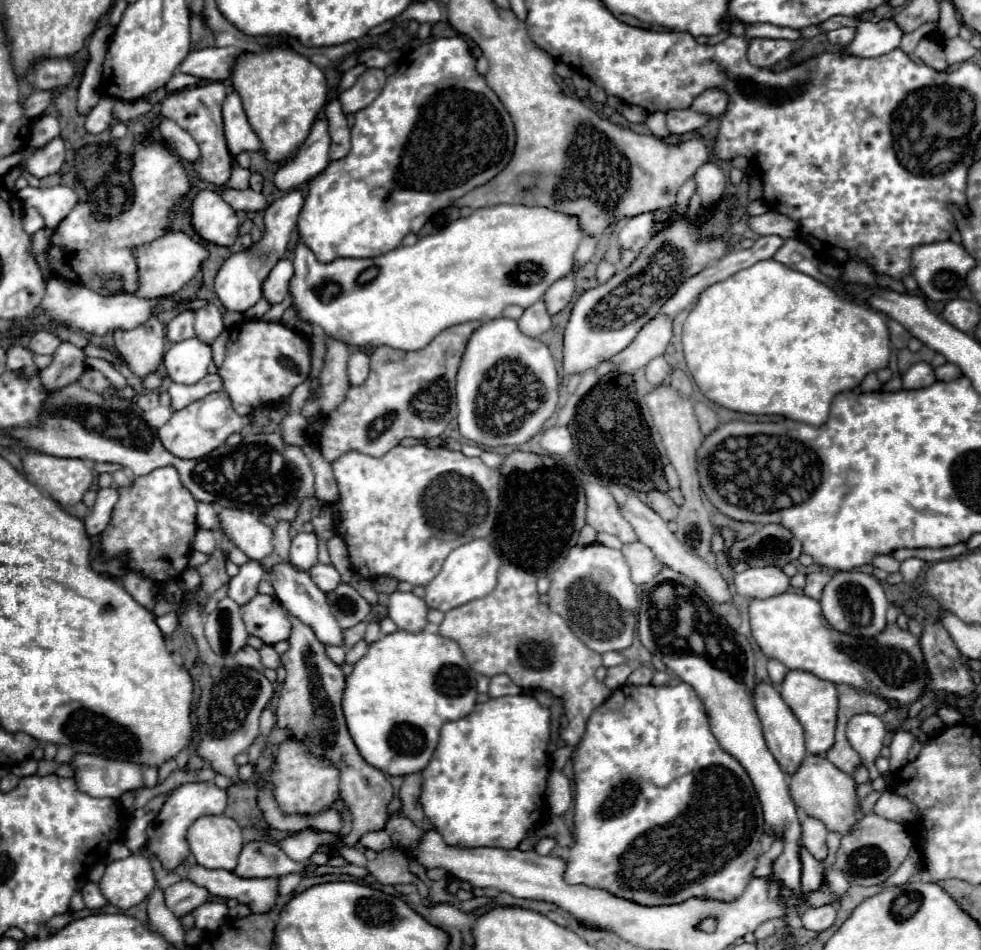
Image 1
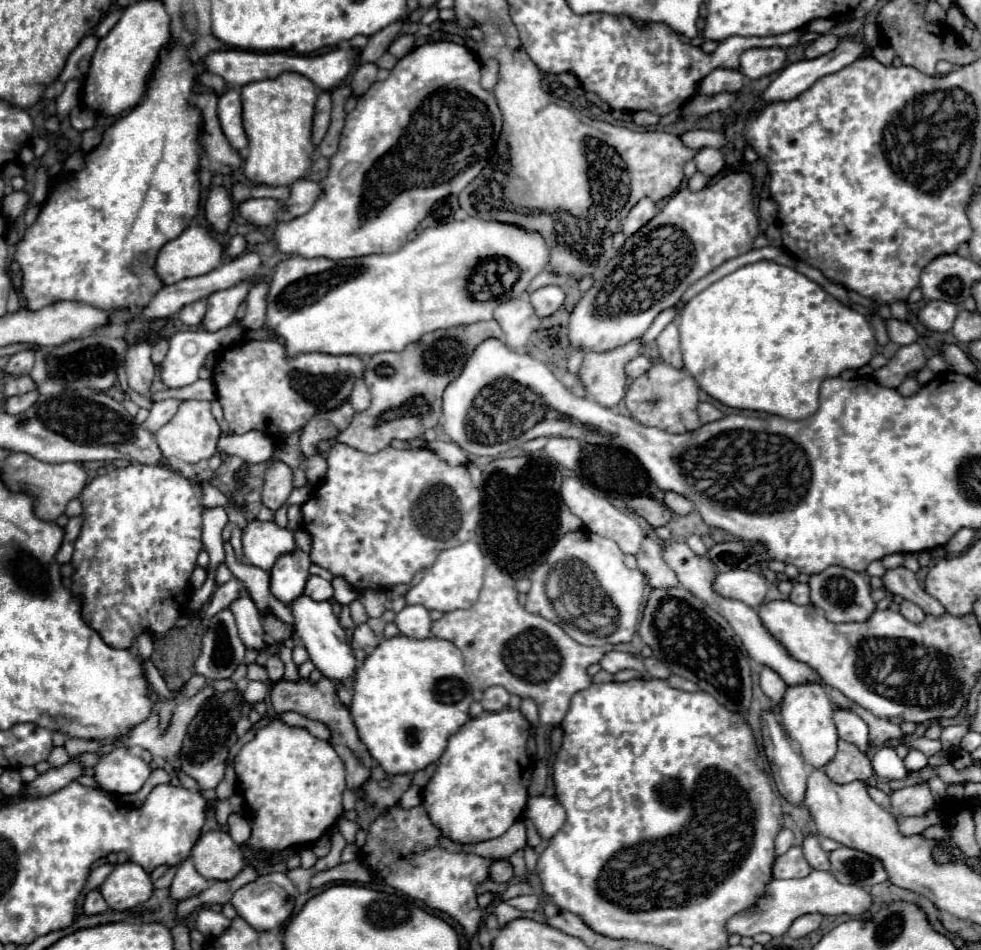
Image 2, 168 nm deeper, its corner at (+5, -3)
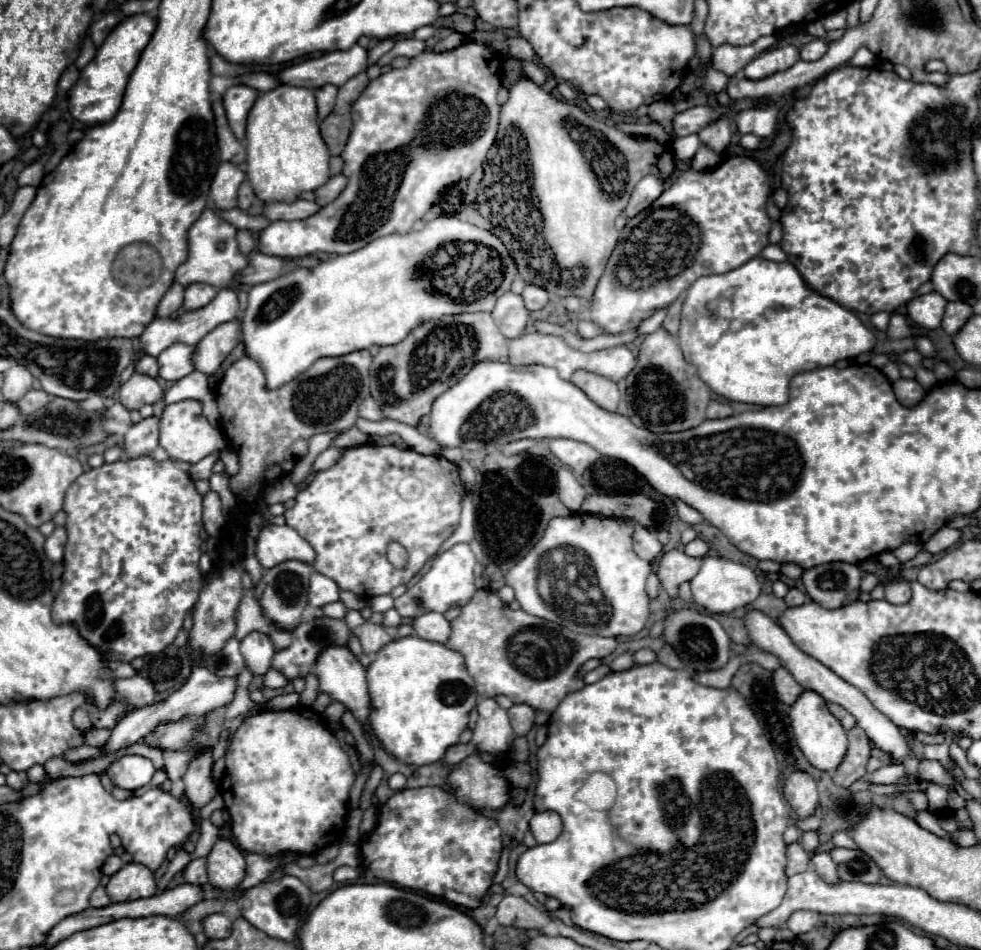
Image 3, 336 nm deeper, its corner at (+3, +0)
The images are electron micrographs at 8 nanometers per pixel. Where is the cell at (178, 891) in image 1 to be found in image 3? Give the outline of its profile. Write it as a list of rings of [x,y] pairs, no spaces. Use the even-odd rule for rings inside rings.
[[[195,858],[191,860],[185,870],[183,870],[185,882],[195,884],[195,886],[205,886],[207,884],[207,860],[205,858]]]

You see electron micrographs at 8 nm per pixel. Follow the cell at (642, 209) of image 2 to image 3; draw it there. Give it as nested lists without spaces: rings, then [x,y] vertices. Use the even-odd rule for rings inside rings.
[[[647,174],[635,186],[635,190],[633,190],[631,198],[629,198],[629,204],[625,208],[625,216],[627,218],[637,216],[637,212],[645,210],[653,200],[657,200],[657,196],[661,196],[661,192],[663,192],[663,182],[657,176]]]

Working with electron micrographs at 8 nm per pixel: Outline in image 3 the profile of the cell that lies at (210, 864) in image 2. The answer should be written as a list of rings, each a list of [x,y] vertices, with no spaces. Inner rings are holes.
[[[219,840],[207,856],[207,872],[213,888],[237,890],[245,878],[245,854],[229,840]]]

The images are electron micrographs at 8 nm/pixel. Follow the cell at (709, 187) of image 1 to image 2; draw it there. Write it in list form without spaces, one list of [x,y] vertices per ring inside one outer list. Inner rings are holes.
[[[701,147],[695,157],[695,165],[697,165],[699,173],[703,173],[707,179],[713,179],[725,167],[725,159],[719,149]]]

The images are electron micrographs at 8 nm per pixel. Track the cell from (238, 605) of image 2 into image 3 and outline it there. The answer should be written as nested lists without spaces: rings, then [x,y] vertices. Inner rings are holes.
[[[251,632],[241,640],[241,654],[245,658],[245,664],[251,674],[265,676],[271,668],[271,660],[275,654],[275,648],[271,640],[261,632]]]

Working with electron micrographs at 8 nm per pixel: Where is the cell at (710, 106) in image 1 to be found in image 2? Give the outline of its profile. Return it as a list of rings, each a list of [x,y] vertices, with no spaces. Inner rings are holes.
[[[715,69],[703,83],[699,85],[701,95],[717,95],[717,93],[737,93],[743,87],[743,75],[739,71],[723,71]]]

